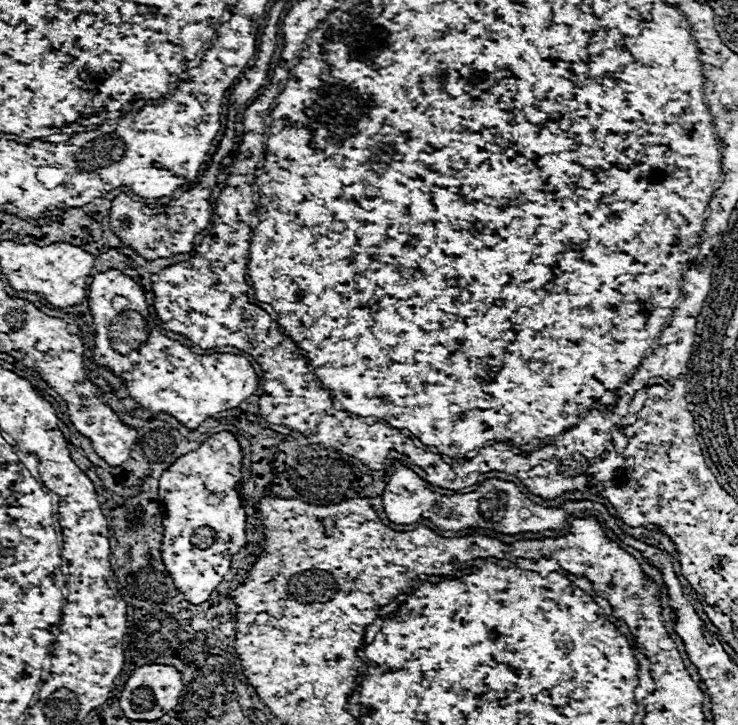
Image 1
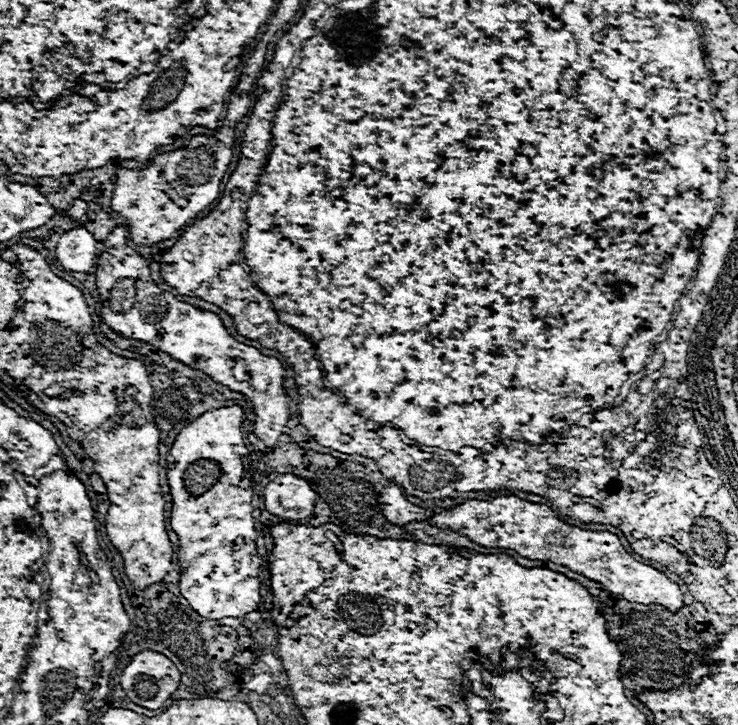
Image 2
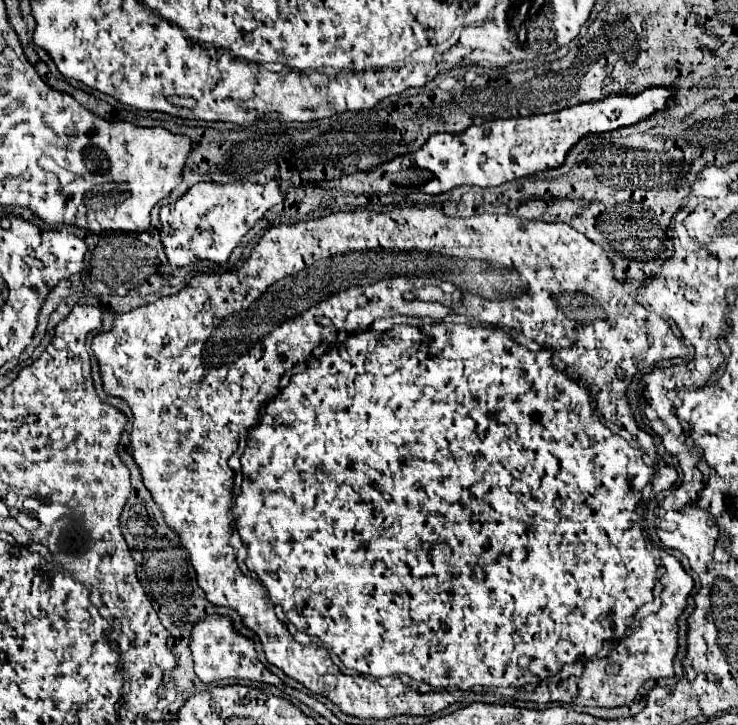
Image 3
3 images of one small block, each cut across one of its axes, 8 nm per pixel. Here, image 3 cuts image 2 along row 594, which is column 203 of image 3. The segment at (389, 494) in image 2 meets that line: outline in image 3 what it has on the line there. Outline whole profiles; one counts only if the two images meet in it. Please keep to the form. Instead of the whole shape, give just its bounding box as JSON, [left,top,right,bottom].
[190,616,288,692]

